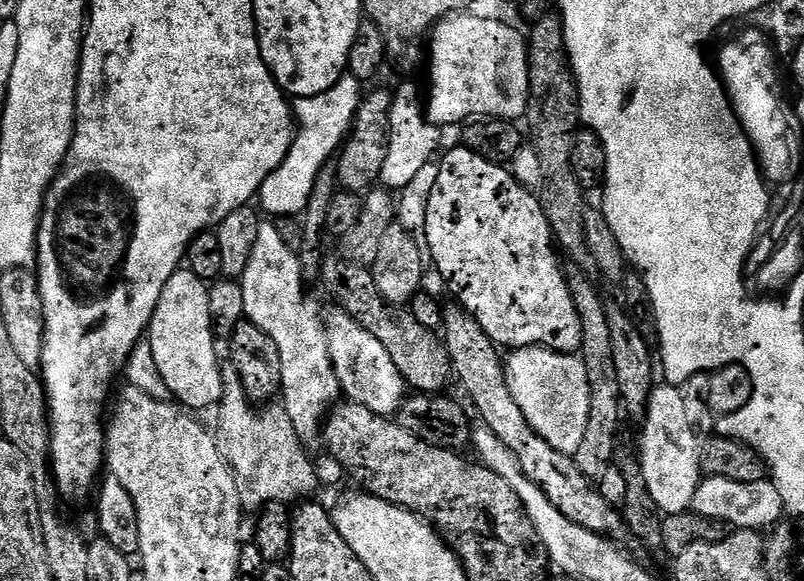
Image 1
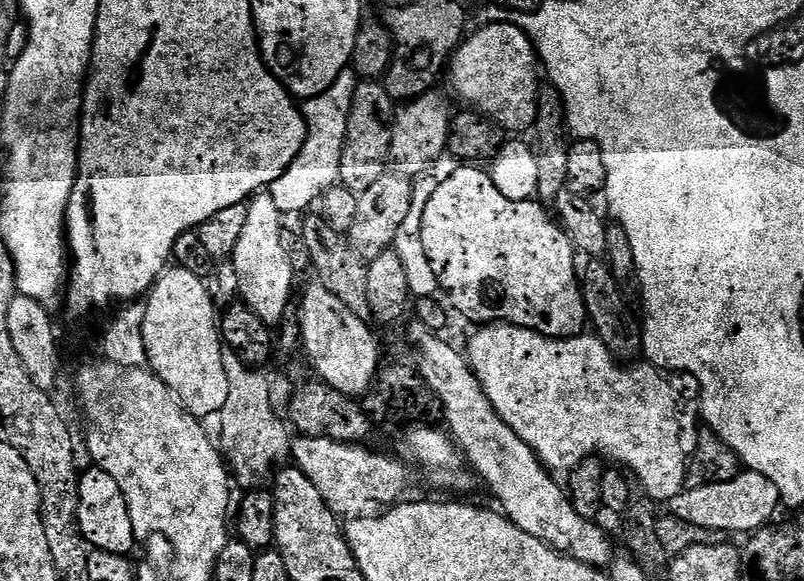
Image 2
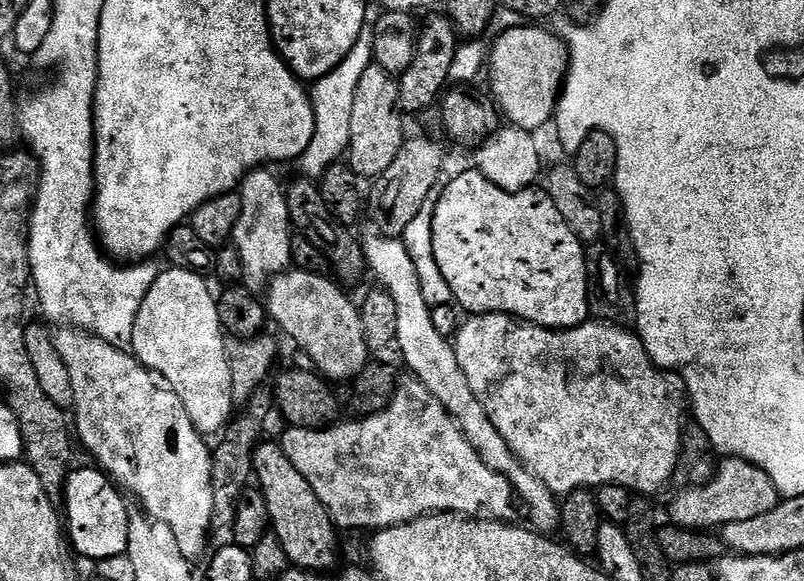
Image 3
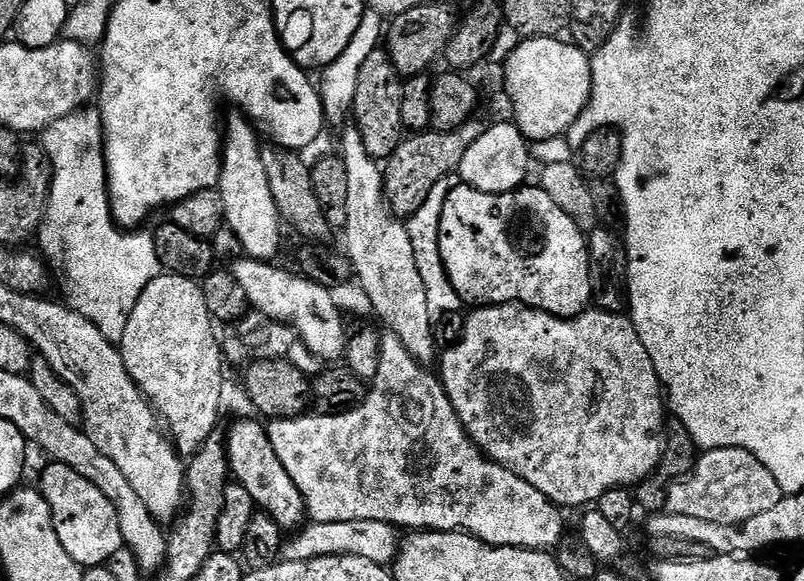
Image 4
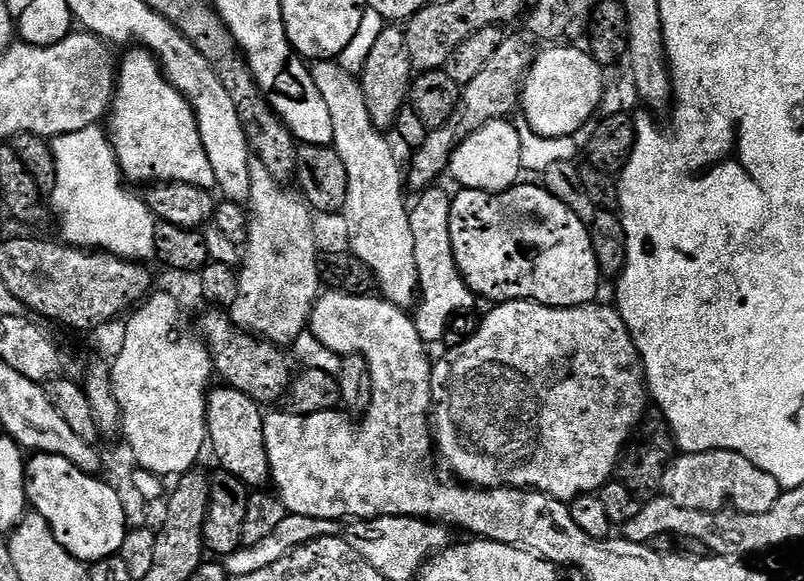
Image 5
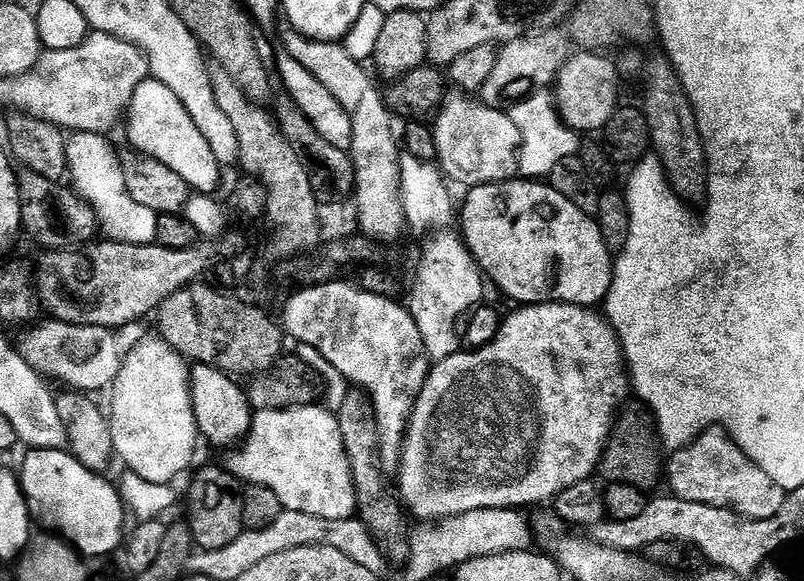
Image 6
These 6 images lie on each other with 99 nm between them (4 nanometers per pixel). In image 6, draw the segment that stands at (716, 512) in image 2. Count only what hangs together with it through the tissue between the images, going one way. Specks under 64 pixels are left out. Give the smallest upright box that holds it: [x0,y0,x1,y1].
[666,430,784,520]

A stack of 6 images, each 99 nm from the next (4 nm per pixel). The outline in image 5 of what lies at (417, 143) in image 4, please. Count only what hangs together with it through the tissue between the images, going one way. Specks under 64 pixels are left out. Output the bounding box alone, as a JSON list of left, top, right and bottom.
[406,35,534,190]

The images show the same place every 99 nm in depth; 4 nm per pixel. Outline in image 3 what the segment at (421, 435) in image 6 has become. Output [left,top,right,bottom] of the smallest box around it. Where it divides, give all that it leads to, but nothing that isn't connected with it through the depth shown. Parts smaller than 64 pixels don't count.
[454,312,688,498]

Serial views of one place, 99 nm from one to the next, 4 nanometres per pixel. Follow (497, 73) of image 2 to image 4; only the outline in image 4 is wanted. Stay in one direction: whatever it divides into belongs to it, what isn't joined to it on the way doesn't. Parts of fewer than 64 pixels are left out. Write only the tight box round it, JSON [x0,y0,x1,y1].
[502,36,592,142]

